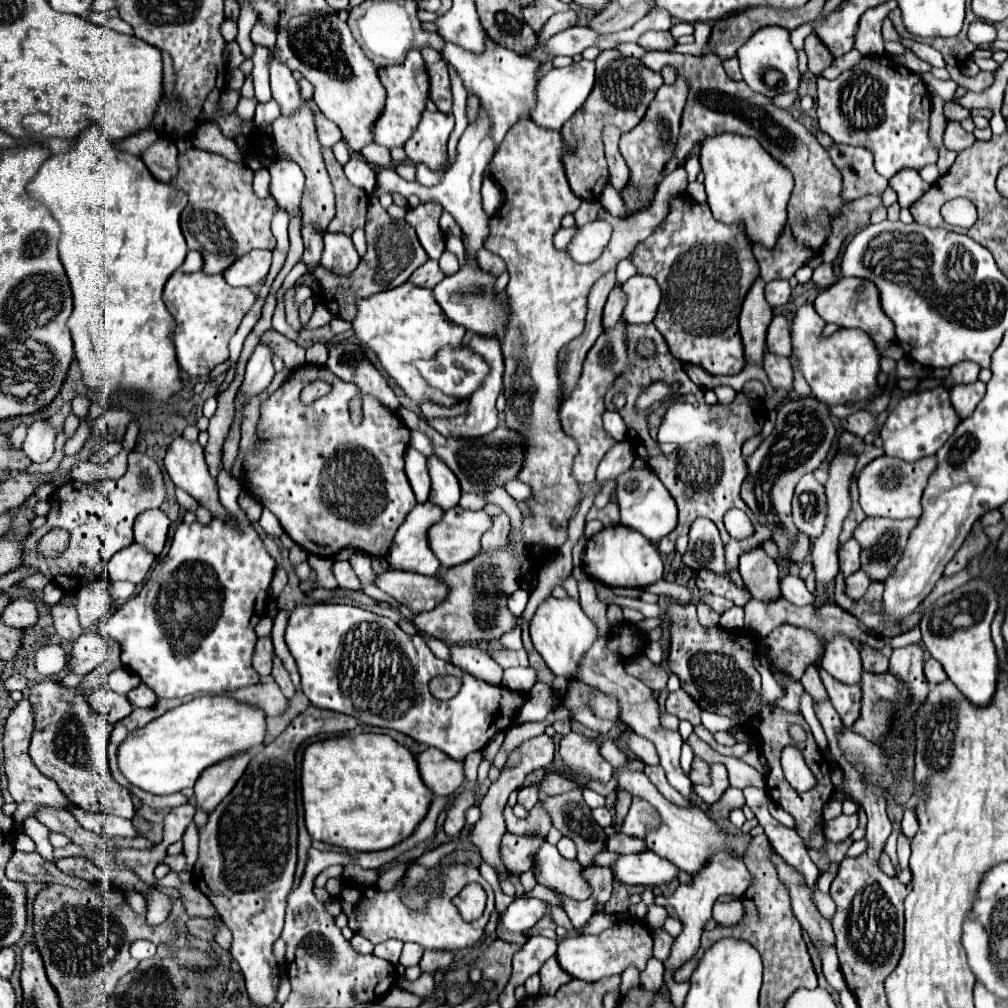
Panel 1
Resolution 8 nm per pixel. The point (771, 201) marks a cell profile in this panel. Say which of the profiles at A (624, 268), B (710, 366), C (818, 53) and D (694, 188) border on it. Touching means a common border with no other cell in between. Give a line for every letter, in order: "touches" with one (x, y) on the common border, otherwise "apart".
A: apart
B: touches (729, 223)
C: apart
D: touches (705, 191)

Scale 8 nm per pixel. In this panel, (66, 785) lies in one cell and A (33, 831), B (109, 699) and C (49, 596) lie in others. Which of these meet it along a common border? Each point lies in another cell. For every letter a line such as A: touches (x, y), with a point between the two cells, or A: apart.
A: apart
B: touches (96, 711)
C: apart

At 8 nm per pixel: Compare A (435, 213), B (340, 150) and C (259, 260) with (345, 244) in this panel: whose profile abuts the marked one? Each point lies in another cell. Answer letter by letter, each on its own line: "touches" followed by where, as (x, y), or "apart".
A: apart
B: apart
C: apart

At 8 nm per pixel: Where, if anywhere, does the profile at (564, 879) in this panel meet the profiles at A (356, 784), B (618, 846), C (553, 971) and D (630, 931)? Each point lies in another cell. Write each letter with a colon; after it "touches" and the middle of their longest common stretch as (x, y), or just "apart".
A: apart
B: apart
C: apart
D: apart

